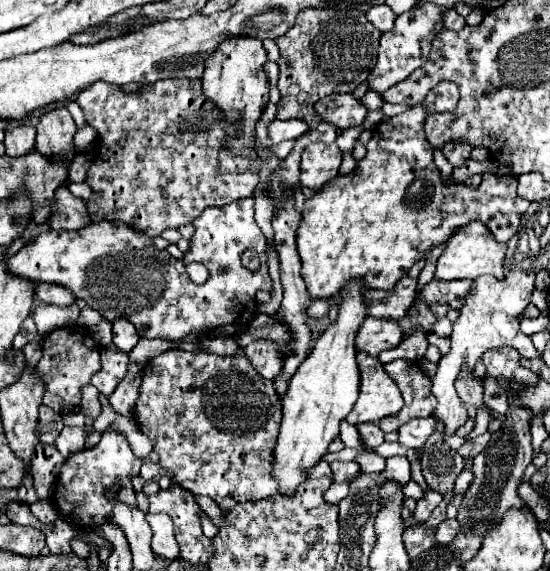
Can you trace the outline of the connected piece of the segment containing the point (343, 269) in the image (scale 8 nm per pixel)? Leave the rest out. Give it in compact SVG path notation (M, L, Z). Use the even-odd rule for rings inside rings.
M440 82L422 106L410 108L396 118L382 120L372 132L370 142L366 144L368 154L358 162L356 170L346 176L336 176L330 180L320 192L306 200L302 212L302 224L296 234L298 254L302 258L302 276L306 280L308 294L312 298L330 298L340 292L340 288L348 282L348 278L360 276L366 280L368 288L390 290L400 278L408 274L408 268L414 266L416 258L426 258L432 246L444 244L454 228L466 226L472 220L482 222L498 242L508 242L520 226L522 214L528 210L530 202L518 196L518 180L496 178L492 174L484 174L482 184L478 188L468 188L462 182L454 182L448 178L442 182L440 170L432 160L432 146L424 134L425 109L435 109L439 112L452 112L458 104L458 88L452 82Z

